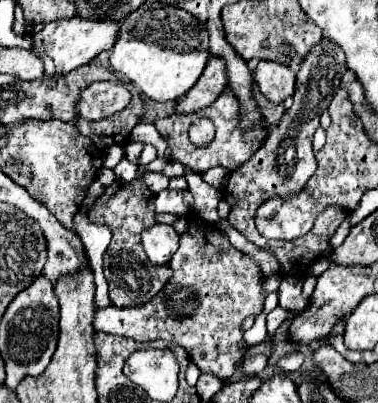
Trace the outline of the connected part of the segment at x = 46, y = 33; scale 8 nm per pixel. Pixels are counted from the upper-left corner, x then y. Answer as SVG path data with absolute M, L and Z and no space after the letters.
M61 19L53 21L43 27L43 31L33 35L33 47L31 53L35 55L47 55L55 61L57 73L69 73L81 65L87 65L99 51L111 49L115 43L115 35L119 35L119 23L109 23L109 21L89 21L89 19Z

